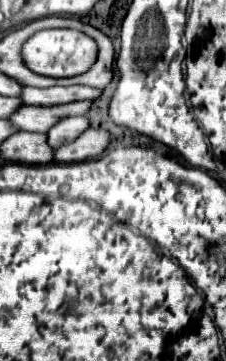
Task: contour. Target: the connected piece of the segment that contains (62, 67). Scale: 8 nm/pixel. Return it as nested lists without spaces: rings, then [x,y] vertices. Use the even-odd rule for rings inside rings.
[[[41,30],[23,44],[25,64],[37,74],[53,78],[83,74],[89,70],[89,66],[95,64],[95,58],[97,58],[95,40],[79,30]],[[69,60],[73,60],[73,66],[69,66]]]

